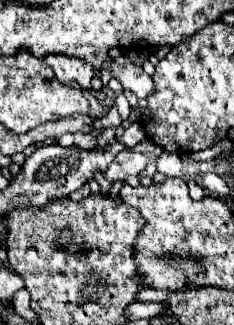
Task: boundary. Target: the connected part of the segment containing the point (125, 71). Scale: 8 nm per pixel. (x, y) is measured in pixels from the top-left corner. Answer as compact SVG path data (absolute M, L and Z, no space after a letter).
M109 59L109 63L105 63L105 69L109 69L113 73L113 77L121 81L123 89L133 91L139 99L143 99L143 97L147 97L147 95L151 95L155 91L155 85L153 85L151 75L147 75L137 65L131 65L129 63L129 65L123 65L121 67L121 65L117 65L115 61Z

